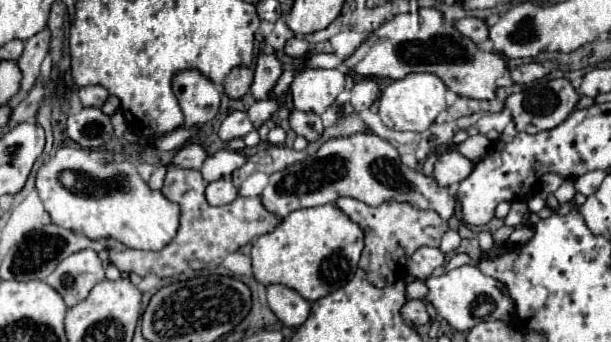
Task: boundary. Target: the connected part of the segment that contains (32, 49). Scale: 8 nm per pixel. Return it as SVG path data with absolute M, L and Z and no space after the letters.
M41 30L39 34L35 34L33 38L29 38L25 42L25 50L21 54L21 58L17 60L19 64L19 70L23 74L23 80L21 80L21 92L29 92L31 86L35 84L37 76L39 76L39 68L41 68L41 62L43 58L47 56L49 52L49 30Z

